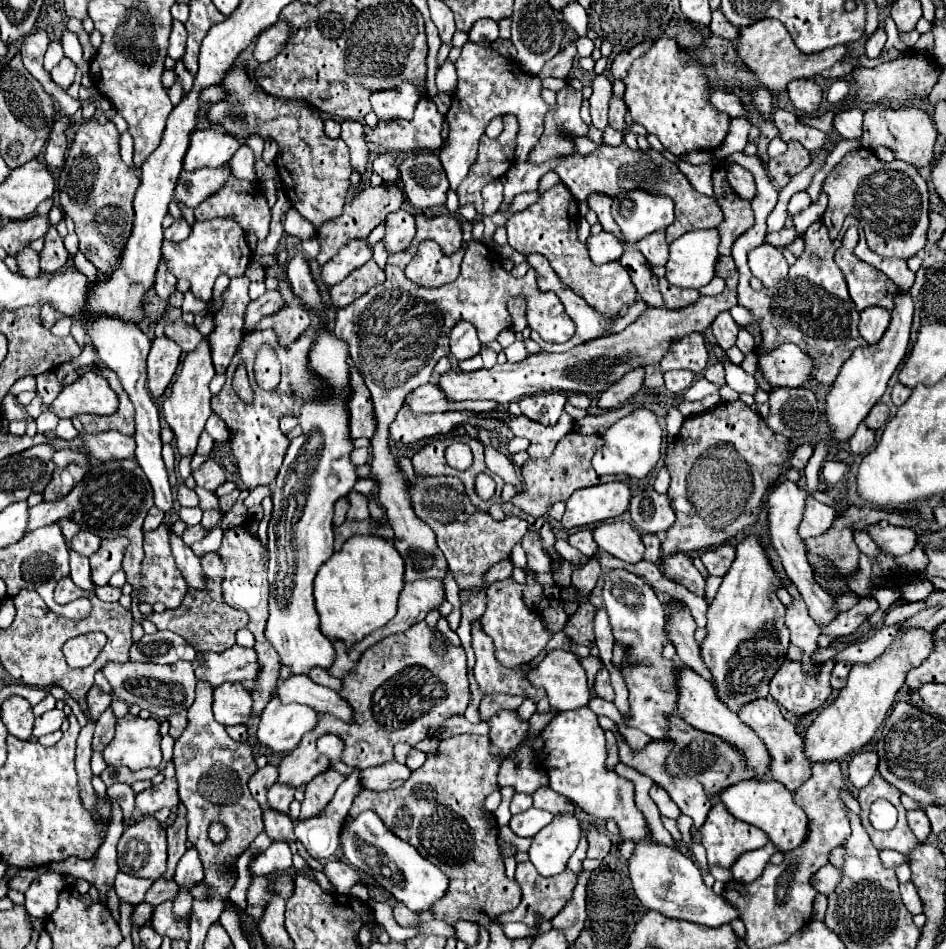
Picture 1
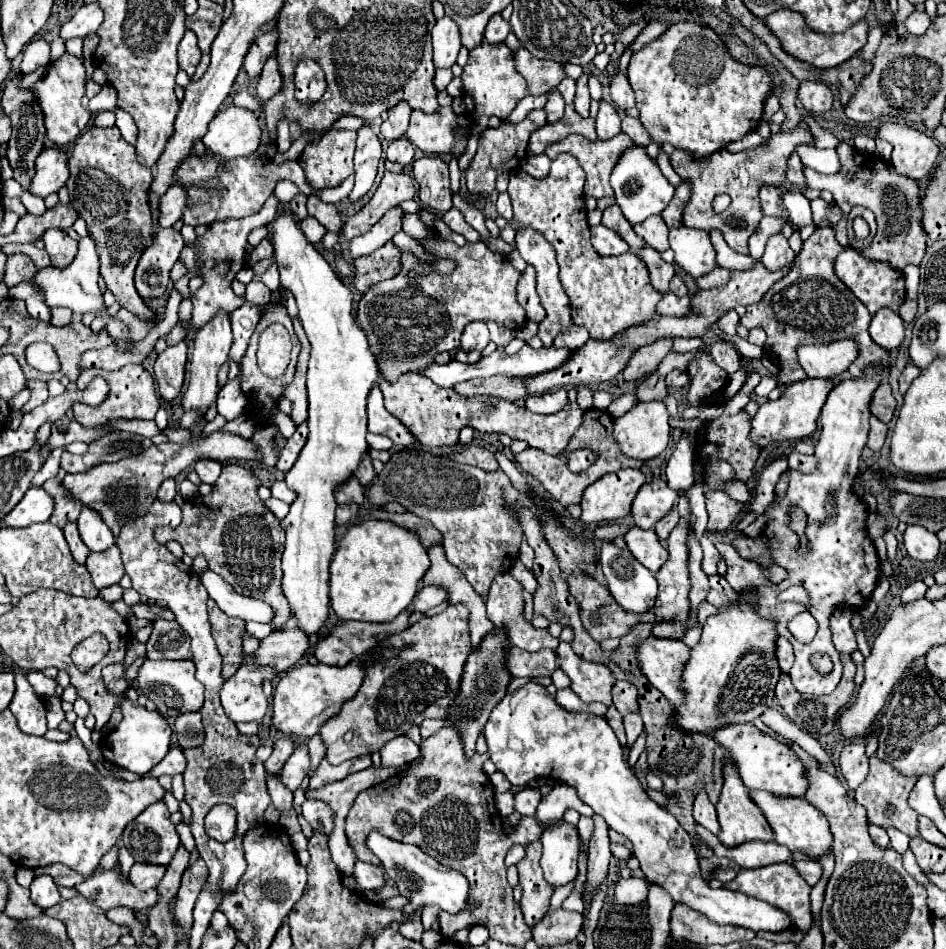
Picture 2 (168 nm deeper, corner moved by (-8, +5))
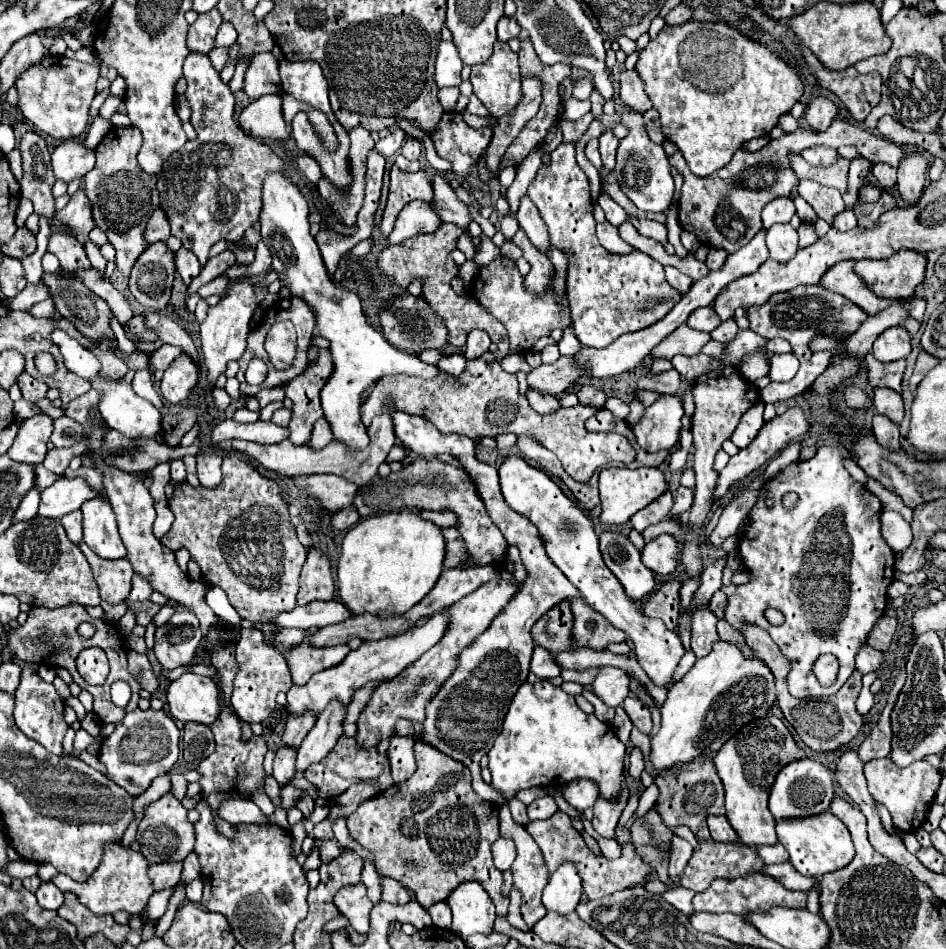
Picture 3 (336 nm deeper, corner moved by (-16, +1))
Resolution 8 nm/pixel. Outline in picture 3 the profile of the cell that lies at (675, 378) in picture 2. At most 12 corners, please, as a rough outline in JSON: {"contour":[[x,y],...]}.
{"contour":[[672,368],[658,376],[646,374],[638,390],[676,394],[680,374]]}

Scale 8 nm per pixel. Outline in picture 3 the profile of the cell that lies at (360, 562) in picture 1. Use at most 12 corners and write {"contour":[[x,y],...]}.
{"contour":[[412,510],[358,522],[338,592],[396,616],[444,570],[442,530]]}

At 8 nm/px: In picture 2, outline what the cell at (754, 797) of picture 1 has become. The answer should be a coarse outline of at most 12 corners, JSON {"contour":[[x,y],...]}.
{"contour":[[752,792],[790,852],[822,856],[832,832],[804,798]]}

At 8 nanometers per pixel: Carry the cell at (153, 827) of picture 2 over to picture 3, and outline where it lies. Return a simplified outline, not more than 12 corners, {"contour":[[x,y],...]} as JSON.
{"contour":[[172,792],[146,806],[140,852],[152,864],[184,860],[194,824]]}

